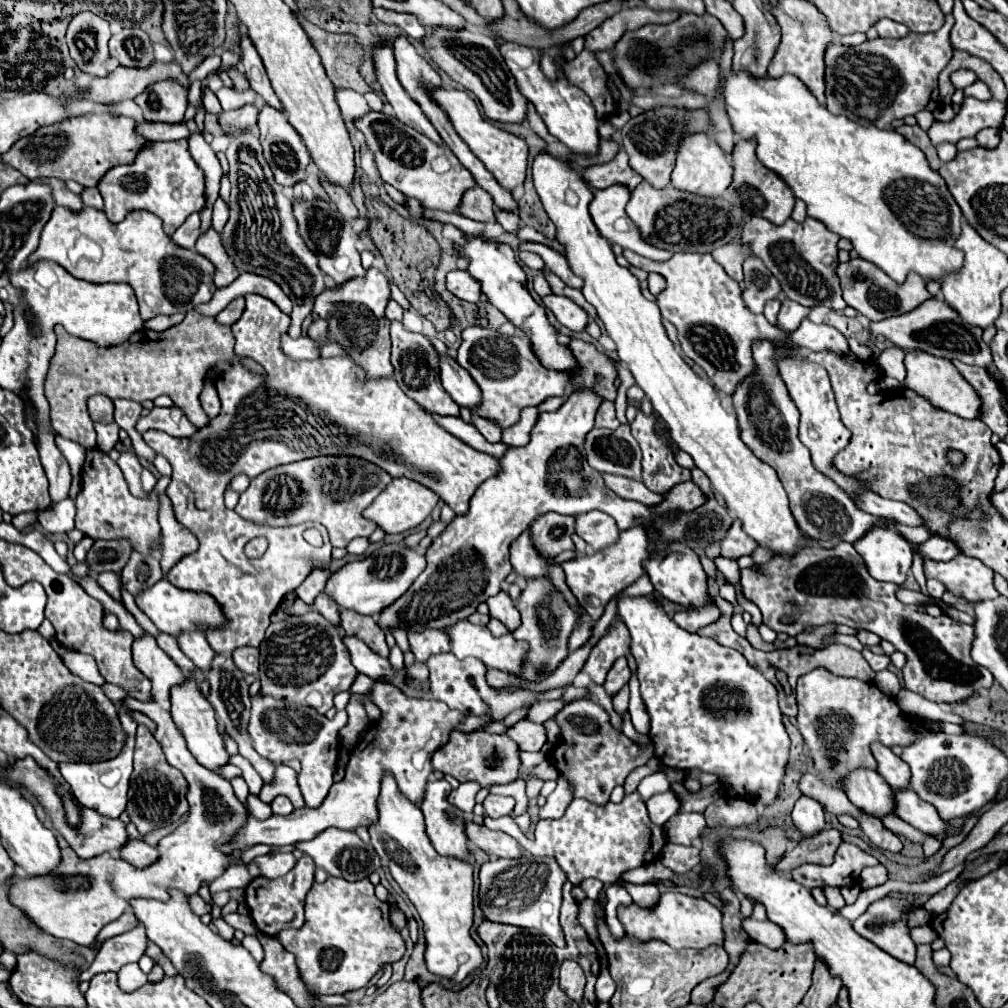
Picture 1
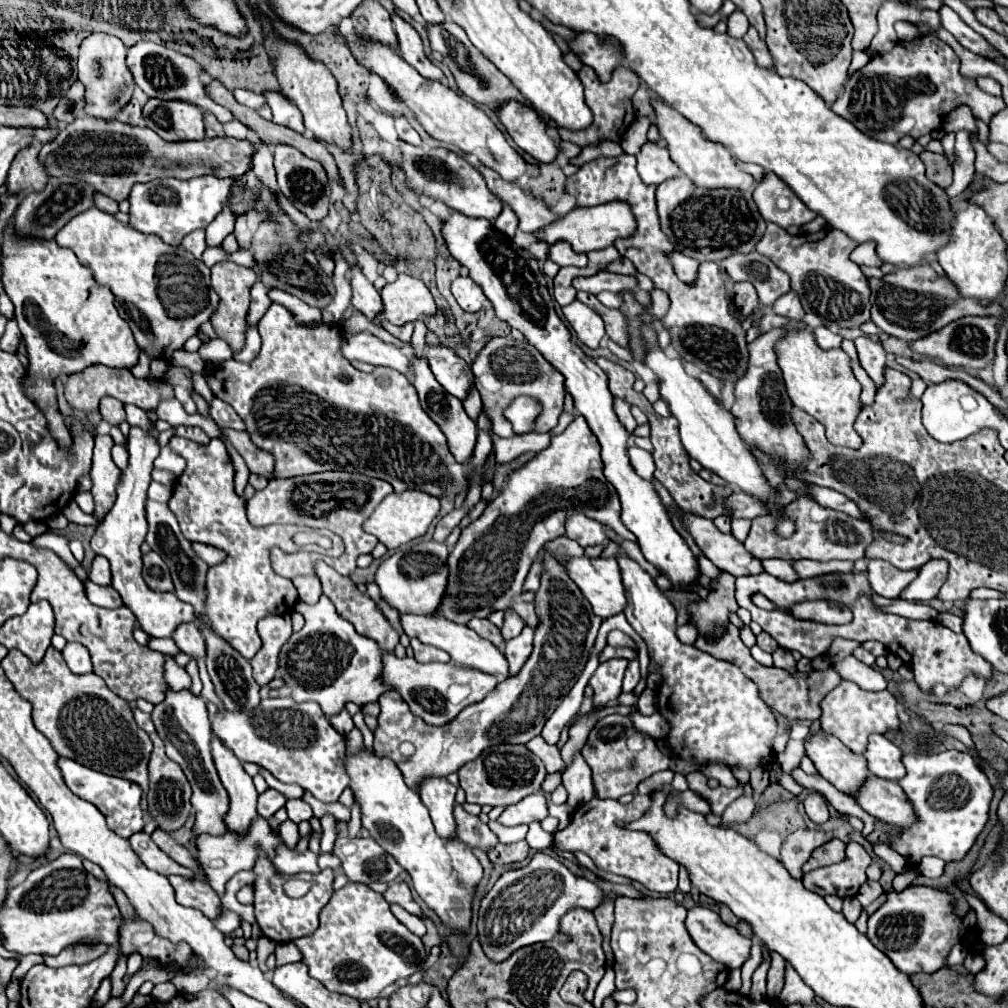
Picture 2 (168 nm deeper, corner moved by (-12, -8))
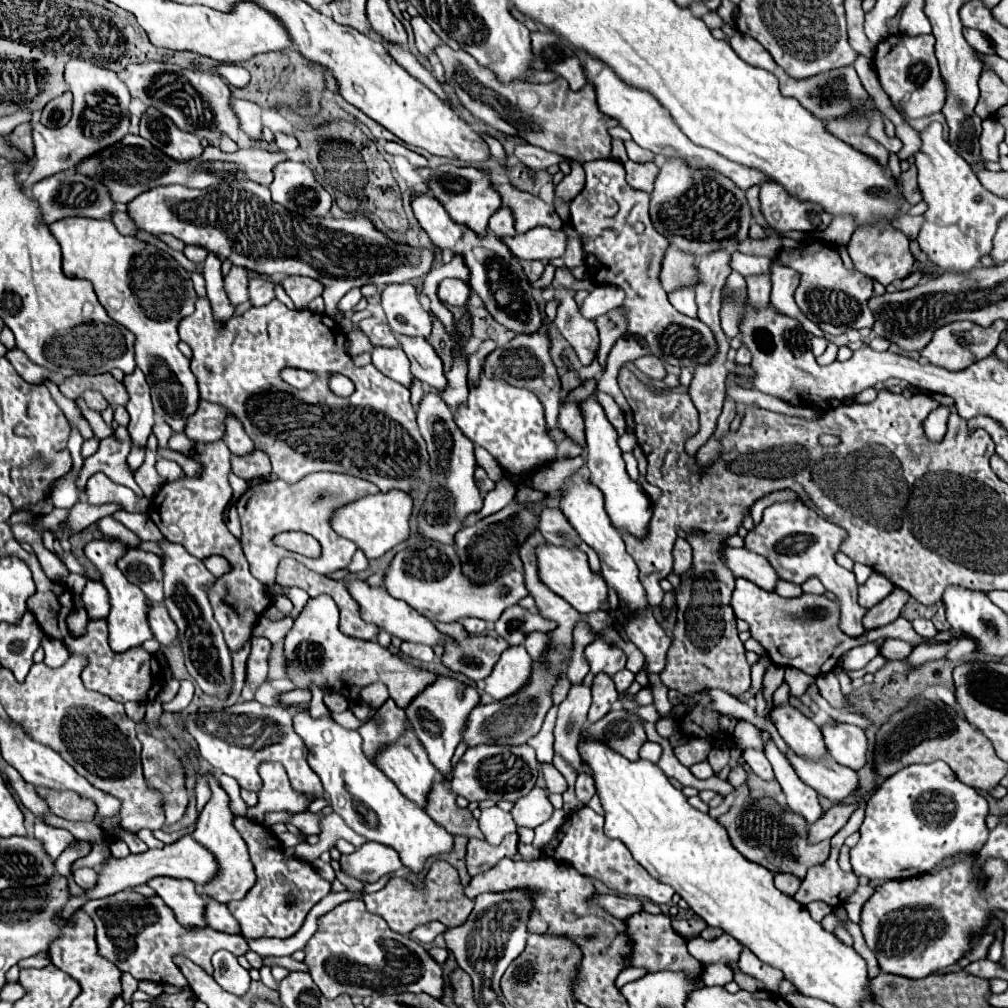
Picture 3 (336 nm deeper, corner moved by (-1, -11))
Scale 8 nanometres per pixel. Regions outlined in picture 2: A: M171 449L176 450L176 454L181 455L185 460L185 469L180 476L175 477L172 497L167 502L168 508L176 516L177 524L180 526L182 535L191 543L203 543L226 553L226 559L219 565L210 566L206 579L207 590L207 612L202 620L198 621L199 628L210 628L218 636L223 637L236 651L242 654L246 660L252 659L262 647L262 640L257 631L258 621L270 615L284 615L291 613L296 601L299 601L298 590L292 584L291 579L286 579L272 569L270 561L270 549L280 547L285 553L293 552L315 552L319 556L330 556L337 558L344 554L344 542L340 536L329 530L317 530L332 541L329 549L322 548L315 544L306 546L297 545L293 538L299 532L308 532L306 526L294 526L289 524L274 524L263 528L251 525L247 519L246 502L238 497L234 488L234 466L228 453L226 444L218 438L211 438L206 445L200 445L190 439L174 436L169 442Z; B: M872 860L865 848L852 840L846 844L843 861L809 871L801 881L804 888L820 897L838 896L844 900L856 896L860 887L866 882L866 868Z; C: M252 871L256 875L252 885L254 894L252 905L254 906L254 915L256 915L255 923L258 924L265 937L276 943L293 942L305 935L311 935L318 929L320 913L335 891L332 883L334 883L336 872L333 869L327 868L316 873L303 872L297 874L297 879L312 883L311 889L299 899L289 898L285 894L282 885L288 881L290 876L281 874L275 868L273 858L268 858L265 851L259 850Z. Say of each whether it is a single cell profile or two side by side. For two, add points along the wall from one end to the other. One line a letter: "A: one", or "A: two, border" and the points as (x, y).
A: one
B: one
C: one

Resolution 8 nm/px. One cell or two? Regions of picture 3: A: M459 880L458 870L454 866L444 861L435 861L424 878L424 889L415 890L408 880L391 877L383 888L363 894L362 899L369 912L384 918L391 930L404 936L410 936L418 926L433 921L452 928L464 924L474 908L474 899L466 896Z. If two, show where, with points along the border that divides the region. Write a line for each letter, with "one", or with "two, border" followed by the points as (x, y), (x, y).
A: one

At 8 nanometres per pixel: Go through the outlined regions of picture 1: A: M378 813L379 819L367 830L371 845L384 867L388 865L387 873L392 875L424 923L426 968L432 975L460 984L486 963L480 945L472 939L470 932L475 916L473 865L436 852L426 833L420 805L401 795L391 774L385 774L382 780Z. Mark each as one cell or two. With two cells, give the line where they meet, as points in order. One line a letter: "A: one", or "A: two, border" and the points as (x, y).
A: one

